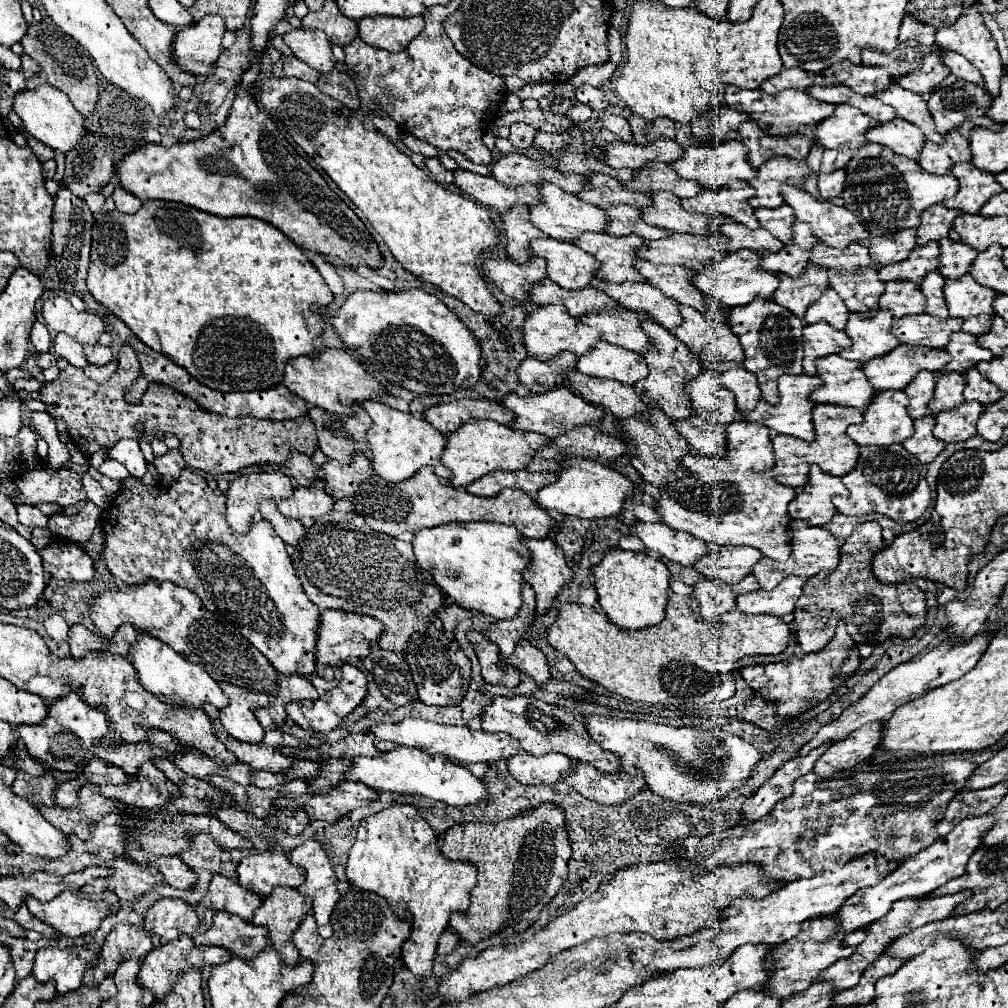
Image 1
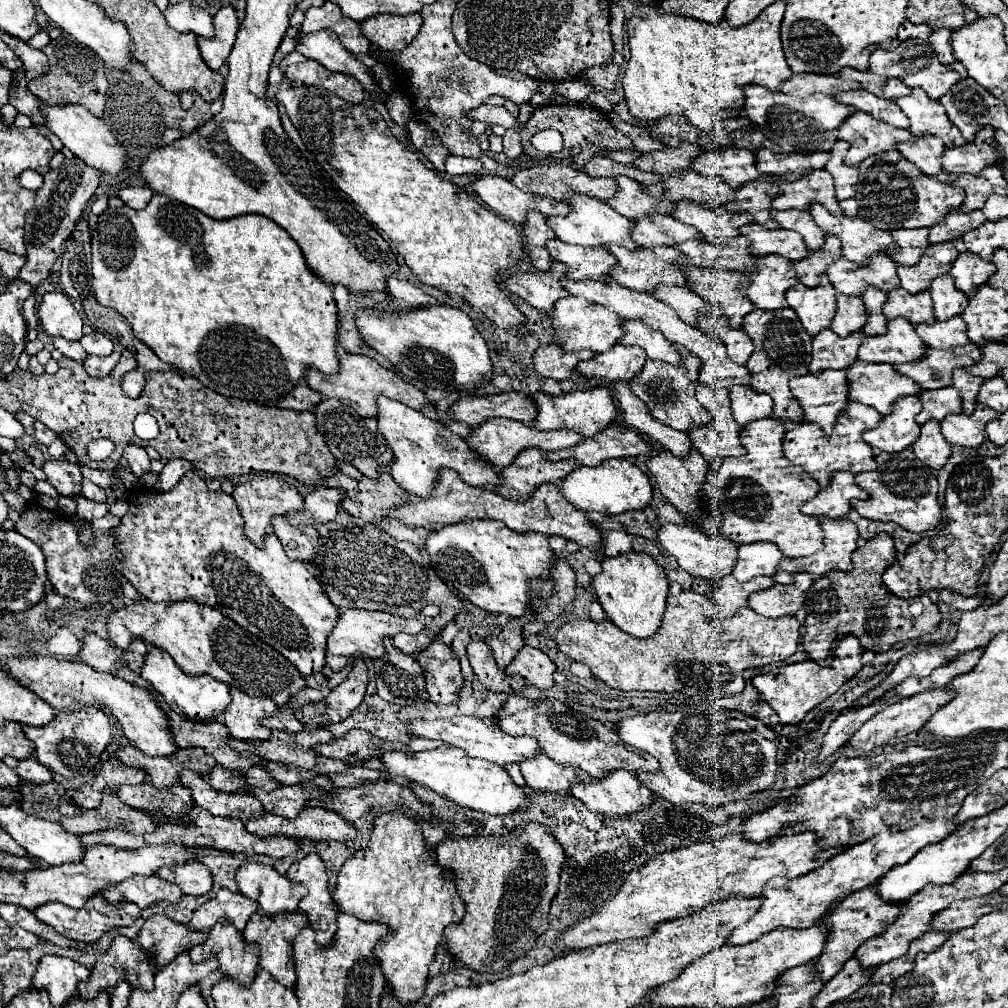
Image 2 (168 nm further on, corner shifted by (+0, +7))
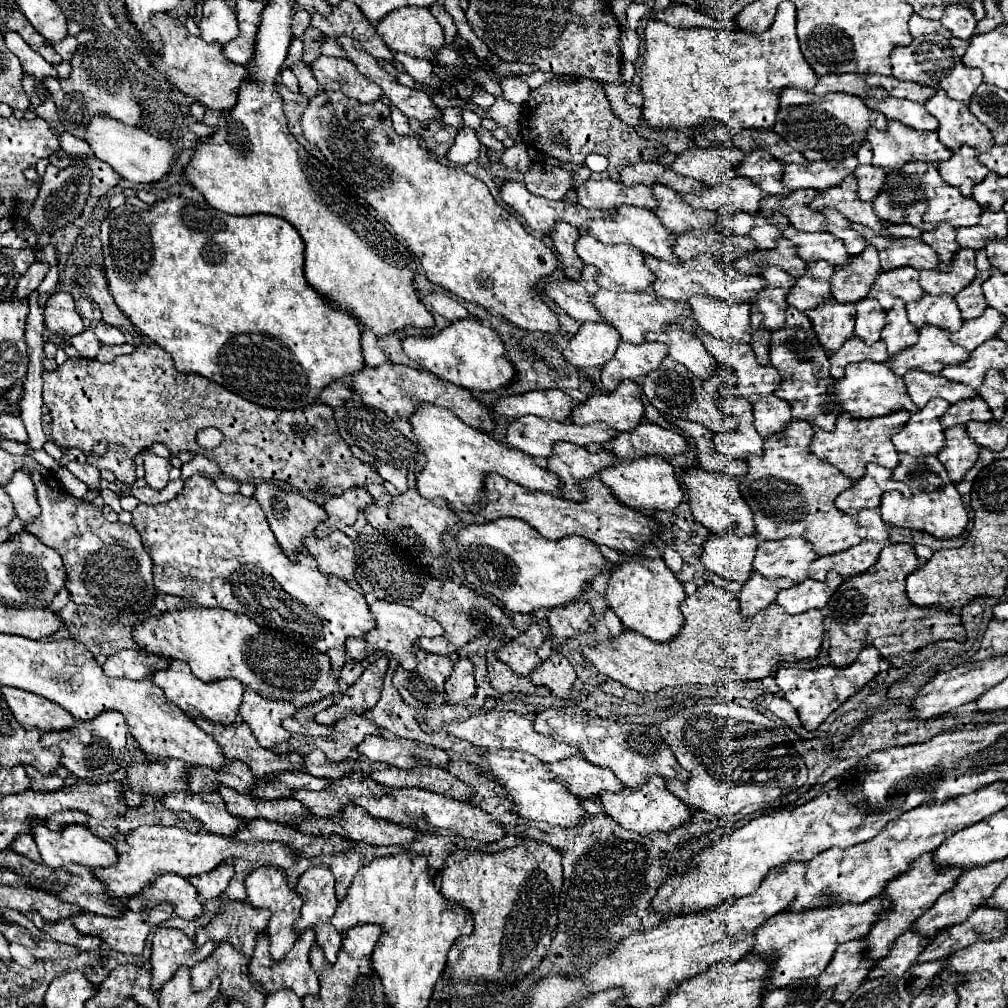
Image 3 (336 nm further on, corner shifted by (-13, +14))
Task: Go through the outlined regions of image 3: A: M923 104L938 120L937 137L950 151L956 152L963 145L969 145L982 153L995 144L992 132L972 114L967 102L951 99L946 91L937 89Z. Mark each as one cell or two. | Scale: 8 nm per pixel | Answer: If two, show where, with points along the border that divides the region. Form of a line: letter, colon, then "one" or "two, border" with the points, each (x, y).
A: one

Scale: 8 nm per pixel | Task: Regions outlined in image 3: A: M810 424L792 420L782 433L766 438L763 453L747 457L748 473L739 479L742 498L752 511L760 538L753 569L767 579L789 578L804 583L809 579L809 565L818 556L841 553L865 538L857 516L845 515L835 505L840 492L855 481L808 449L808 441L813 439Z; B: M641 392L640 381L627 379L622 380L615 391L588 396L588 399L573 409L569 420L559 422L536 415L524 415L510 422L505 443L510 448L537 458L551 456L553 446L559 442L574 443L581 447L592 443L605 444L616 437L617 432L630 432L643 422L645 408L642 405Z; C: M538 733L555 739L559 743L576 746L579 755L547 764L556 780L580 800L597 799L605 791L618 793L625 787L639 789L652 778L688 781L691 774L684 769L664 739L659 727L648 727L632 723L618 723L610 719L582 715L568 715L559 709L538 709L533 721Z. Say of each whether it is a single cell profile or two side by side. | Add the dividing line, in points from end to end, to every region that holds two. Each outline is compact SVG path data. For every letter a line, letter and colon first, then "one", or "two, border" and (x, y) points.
A: two, border (760, 540), (786, 538), (788, 536), (800, 537), (807, 540), (819, 555)
B: two, border (569, 419), (577, 424), (602, 421), (616, 432)
C: two, border (580, 753), (593, 764), (607, 768), (625, 786)

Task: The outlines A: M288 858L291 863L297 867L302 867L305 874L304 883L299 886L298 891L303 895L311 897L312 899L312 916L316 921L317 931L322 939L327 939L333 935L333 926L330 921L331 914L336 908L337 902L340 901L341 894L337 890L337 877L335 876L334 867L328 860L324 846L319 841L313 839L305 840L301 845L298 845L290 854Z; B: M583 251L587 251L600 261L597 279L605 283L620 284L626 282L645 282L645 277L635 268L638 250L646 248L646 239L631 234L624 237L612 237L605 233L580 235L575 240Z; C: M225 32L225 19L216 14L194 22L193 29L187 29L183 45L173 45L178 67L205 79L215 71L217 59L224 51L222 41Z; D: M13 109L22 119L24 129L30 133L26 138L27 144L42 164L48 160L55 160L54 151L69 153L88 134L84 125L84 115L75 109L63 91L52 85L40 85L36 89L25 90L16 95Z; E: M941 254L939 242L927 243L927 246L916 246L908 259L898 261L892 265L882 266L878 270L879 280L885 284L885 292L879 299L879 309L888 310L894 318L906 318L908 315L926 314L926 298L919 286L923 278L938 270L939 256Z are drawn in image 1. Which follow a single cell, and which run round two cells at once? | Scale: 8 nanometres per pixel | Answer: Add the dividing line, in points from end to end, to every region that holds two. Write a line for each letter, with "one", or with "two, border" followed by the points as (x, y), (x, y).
A: one
B: one
C: one
D: two, border (30, 135), (43, 143), (55, 150)
E: two, border (885, 284), (888, 281), (911, 281), (918, 286)

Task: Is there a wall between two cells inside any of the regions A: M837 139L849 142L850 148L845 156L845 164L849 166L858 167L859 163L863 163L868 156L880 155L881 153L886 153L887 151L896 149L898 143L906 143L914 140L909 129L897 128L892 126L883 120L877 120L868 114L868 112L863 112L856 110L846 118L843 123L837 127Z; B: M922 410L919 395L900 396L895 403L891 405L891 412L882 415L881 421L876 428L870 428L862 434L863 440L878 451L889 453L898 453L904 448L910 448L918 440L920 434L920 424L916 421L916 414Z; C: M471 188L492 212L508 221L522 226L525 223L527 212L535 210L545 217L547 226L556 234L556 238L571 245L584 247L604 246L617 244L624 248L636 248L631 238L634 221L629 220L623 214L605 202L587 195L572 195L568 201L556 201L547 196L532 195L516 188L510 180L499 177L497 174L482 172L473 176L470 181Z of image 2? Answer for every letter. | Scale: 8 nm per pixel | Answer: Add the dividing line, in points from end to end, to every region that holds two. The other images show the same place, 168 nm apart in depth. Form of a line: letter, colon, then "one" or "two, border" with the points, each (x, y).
A: one
B: one
C: two, border (566, 201), (570, 208), (568, 213), (564, 215), (548, 215), (546, 217)

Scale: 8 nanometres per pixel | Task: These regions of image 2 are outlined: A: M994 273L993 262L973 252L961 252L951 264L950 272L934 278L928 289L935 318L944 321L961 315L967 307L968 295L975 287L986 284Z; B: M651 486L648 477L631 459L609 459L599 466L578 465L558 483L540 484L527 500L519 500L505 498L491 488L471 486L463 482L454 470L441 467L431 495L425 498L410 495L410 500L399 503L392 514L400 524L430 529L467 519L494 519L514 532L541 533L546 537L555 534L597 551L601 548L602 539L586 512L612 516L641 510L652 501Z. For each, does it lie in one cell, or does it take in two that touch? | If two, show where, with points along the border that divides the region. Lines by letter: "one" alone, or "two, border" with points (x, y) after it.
A: two, border (949, 273), (954, 285), (968, 294)
B: two, border (556, 483), (556, 487), (562, 495), (585, 513)

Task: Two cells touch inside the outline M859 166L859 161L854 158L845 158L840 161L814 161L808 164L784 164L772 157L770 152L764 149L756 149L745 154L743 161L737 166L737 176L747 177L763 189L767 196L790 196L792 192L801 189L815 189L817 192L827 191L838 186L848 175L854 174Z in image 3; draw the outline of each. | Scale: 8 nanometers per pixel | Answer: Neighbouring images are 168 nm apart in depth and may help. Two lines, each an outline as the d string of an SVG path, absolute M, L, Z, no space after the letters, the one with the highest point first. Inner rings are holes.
M756 149L745 154L743 161L737 166L737 176L747 177L763 189L767 196L790 196L791 189L785 188L782 177L785 164L772 157L764 149Z
M845 158L840 161L814 161L808 164L785 164L782 182L792 192L801 189L815 189L817 192L827 191L838 186L848 175L854 174L859 161Z

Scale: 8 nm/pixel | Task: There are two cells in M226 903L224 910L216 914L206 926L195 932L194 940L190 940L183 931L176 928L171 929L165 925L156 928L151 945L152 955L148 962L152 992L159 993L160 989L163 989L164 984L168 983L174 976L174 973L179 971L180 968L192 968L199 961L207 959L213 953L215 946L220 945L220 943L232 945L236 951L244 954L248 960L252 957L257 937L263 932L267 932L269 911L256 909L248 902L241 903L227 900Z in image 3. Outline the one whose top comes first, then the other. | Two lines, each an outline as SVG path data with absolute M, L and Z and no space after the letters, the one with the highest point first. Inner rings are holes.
M227 900L226 903L224 910L195 932L194 945L202 946L206 941L214 942L215 946L228 943L249 960L257 937L267 932L269 911L256 909L248 902Z
M165 925L156 928L148 962L151 973L152 992L159 993L180 968L192 968L213 953L215 943L206 941L202 946L194 945L183 931Z

